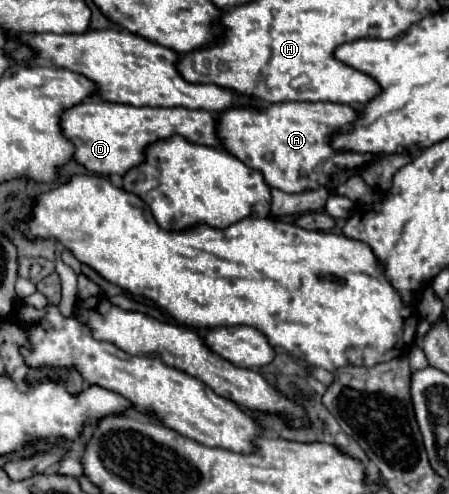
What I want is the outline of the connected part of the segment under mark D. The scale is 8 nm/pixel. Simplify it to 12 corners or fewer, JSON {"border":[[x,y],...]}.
{"border":[[79,102],[61,112],[73,158],[123,176],[173,134],[219,146],[207,110]]}

